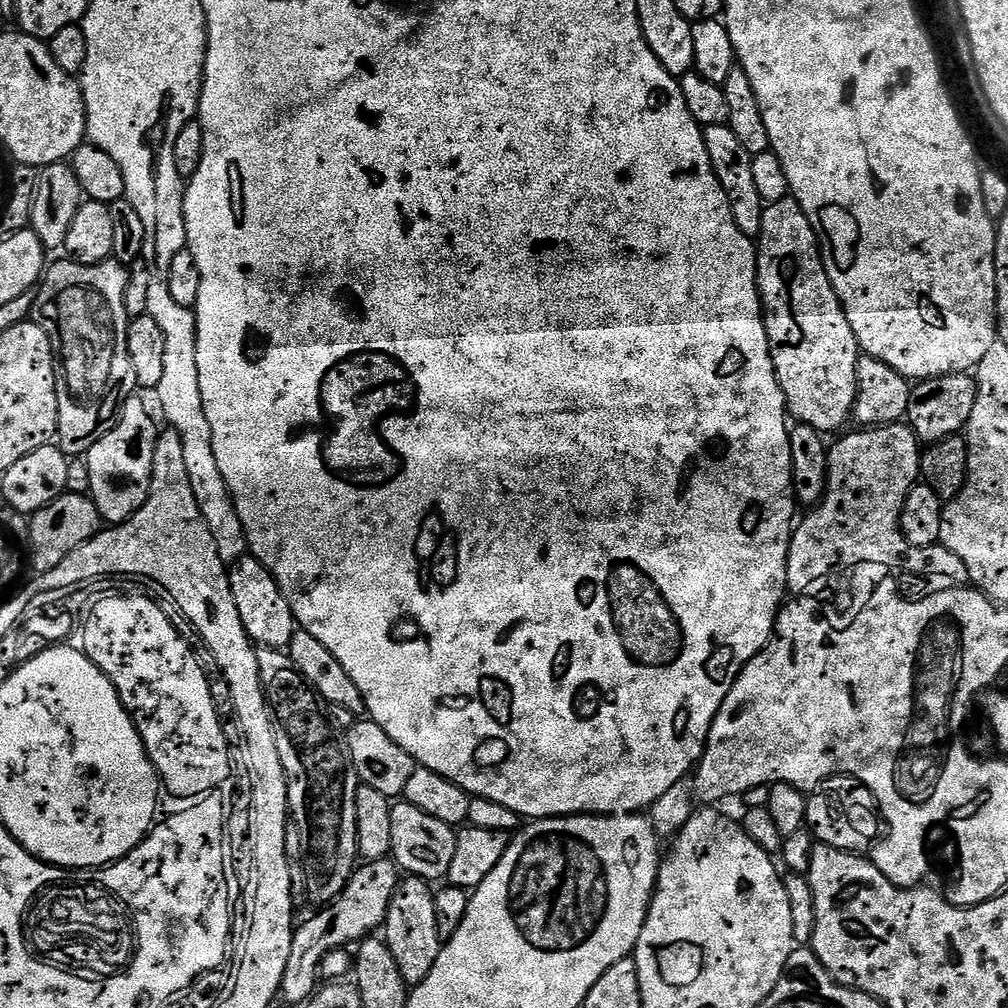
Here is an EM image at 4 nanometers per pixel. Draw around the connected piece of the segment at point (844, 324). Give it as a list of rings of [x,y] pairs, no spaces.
[[[789,198],[765,207],[762,230],[758,237],[756,278],[760,286],[768,345],[789,417],[796,424],[805,424],[821,434],[839,433],[839,428],[850,420],[854,412],[856,367],[862,353],[854,330],[850,330],[844,306],[826,274],[812,220],[804,213],[798,201]]]

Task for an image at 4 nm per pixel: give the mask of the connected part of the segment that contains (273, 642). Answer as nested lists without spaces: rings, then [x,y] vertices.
[[[245,554],[241,560],[231,565],[228,573],[230,590],[234,594],[234,606],[238,606],[238,618],[246,626],[246,634],[253,644],[261,648],[287,649],[294,638],[298,625],[282,590],[276,585],[276,579],[258,562],[255,556]]]

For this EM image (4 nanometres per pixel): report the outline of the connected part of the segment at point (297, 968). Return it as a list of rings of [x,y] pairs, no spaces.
[[[391,859],[369,860],[361,863],[348,879],[344,893],[331,906],[319,909],[317,916],[312,916],[304,925],[302,923],[293,934],[293,946],[290,959],[286,962],[286,974],[282,974],[279,995],[284,996],[288,1004],[307,1005],[314,995],[312,983],[317,983],[318,969],[322,958],[330,954],[330,950],[348,948],[357,942],[371,937],[372,932],[381,927],[388,913],[390,898],[394,898],[394,890],[398,883],[398,868]]]

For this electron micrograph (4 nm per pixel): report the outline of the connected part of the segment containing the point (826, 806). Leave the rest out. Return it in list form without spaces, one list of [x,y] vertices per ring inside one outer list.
[[[831,776],[808,796],[806,824],[819,843],[840,852],[867,853],[882,836],[882,817],[874,794],[853,776]]]

